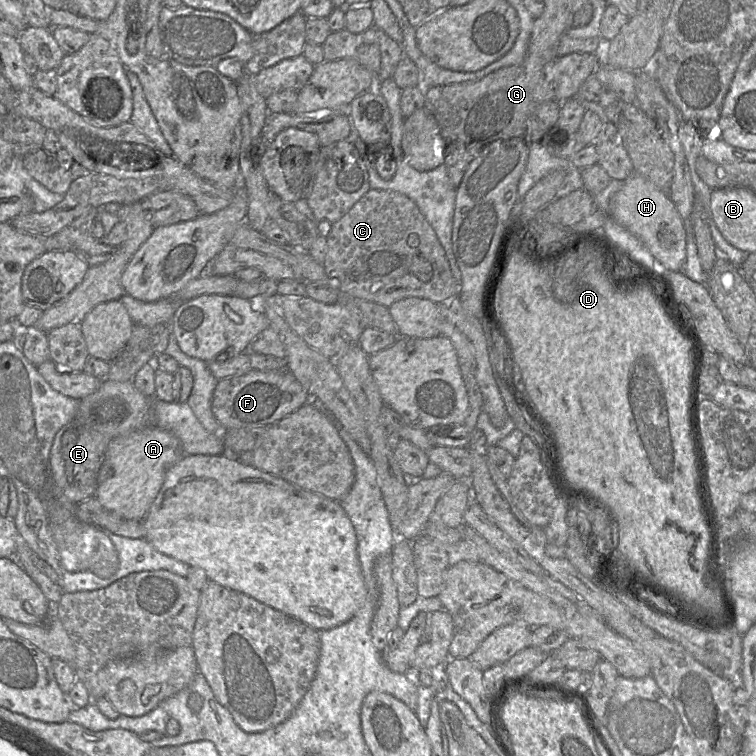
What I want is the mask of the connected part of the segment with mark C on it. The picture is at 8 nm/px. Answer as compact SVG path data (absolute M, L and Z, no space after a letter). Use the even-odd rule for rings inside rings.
M370 189L341 219L331 224L326 239L327 254L322 264L325 268L327 276L332 280L338 281L339 291L342 294L347 294L365 301L378 303L386 307L390 307L393 303L408 297L424 298L437 304L442 304L453 299L454 297L459 296L461 284L456 282L451 273L450 264L447 260L446 253L439 242L435 231L423 216L416 203L404 194L394 191Z

